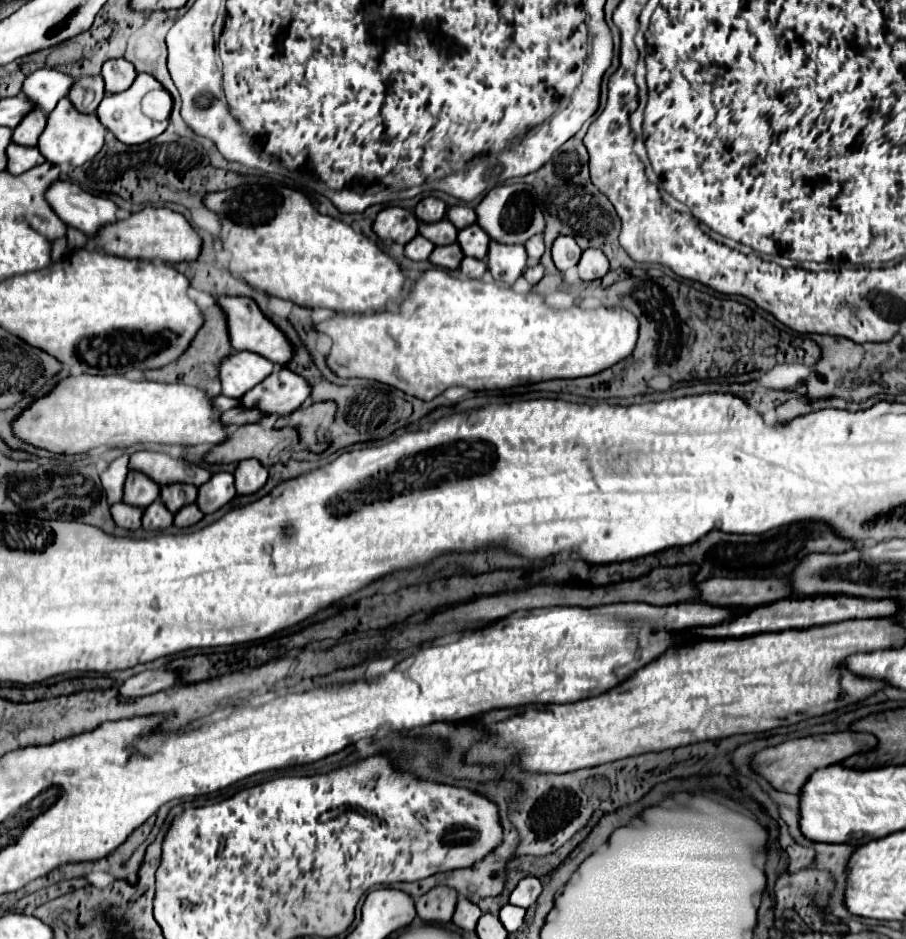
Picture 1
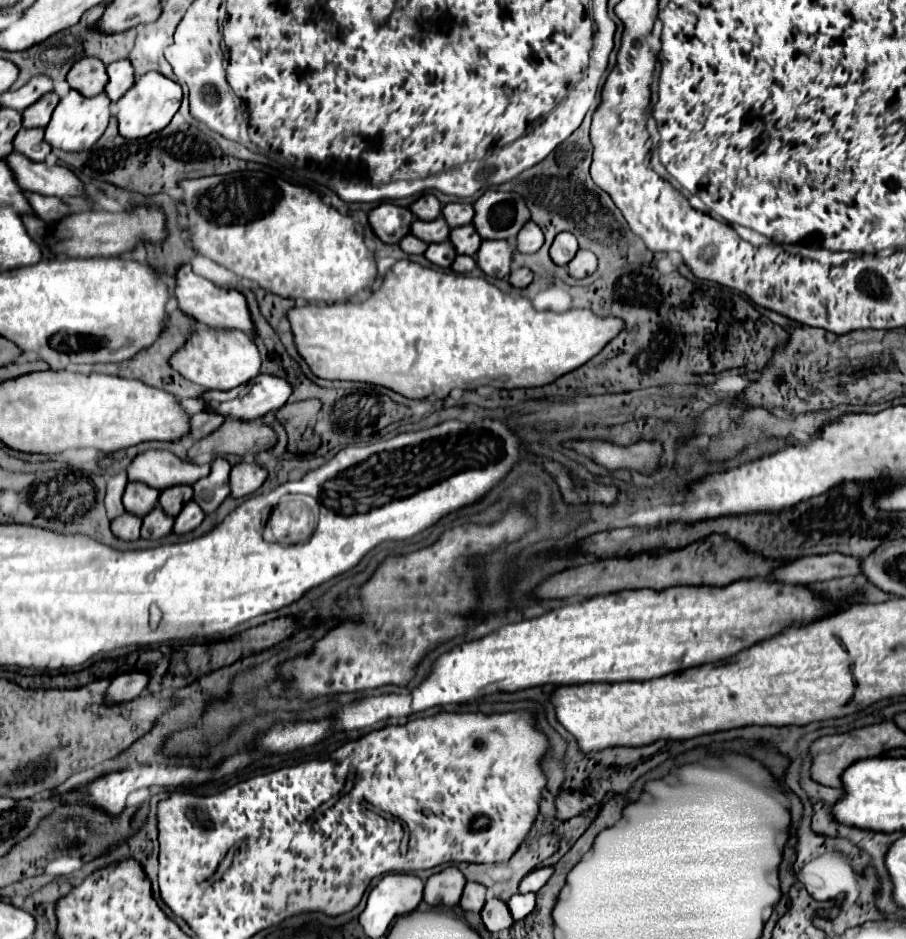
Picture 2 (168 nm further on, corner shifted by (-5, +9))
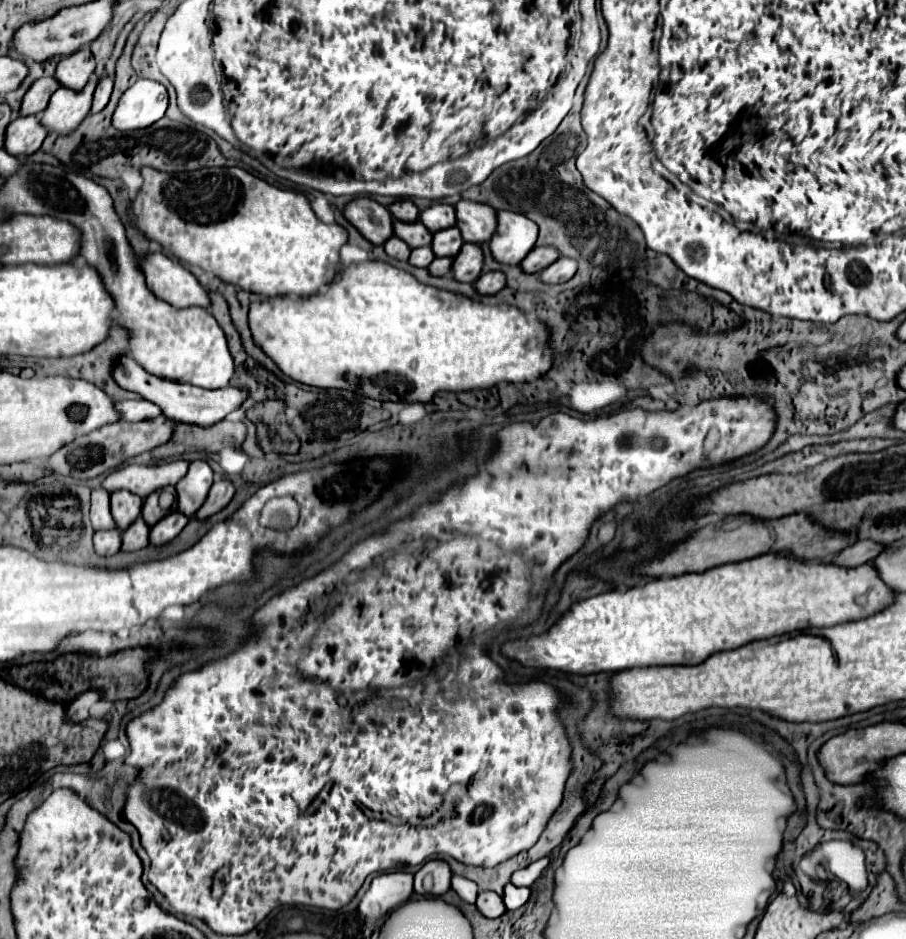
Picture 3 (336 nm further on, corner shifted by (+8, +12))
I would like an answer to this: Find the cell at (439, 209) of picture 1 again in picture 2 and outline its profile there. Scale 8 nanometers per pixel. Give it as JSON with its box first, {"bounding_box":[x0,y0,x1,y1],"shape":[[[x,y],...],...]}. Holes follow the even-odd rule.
{"bounding_box":[410,194,442,220],"shape":[[[432,194],[420,196],[410,208],[412,208],[412,214],[414,214],[416,218],[420,218],[420,220],[434,220],[434,218],[440,216],[440,210],[442,210],[440,202],[438,202],[436,196],[432,196]]]}

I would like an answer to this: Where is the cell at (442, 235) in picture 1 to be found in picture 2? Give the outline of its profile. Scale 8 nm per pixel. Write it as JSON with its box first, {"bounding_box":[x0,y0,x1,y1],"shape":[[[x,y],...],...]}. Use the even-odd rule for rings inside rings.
{"bounding_box":[410,218,450,244],"shape":[[[436,218],[432,222],[424,222],[424,220],[414,220],[410,226],[410,234],[416,234],[416,238],[422,238],[424,242],[432,244],[432,242],[444,242],[448,240],[450,228],[444,222],[444,218]]]}

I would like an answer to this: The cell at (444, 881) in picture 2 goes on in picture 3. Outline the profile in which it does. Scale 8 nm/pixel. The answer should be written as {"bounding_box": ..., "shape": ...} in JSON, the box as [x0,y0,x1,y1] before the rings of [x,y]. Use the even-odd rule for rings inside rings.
{"bounding_box":[415,859,451,895],"shape":[[[433,859],[433,861],[427,861],[417,873],[415,873],[415,893],[425,893],[421,883],[423,883],[423,877],[425,875],[433,875],[433,889],[431,889],[431,895],[443,895],[445,891],[449,891],[449,883],[451,883],[451,869],[445,861],[441,859]]]}

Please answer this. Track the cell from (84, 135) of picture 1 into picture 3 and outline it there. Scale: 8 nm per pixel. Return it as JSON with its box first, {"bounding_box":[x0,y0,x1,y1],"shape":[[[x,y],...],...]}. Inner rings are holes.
{"bounding_box":[37,75,97,135],"shape":[[[93,75],[89,83],[81,91],[71,91],[67,87],[59,87],[47,109],[37,115],[39,123],[55,131],[59,135],[71,135],[77,131],[77,127],[83,123],[83,119],[91,113],[91,103],[93,103],[93,91],[97,85],[97,77]]]}

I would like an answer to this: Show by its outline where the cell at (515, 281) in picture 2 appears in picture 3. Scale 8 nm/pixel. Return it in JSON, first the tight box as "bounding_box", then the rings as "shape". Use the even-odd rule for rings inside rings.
{"bounding_box":[475,271,507,295],"shape":[[[501,271],[483,273],[481,279],[475,283],[475,287],[477,287],[477,291],[479,291],[481,295],[495,295],[495,293],[499,293],[505,285],[507,285],[507,279],[505,279],[505,273],[501,273]]]}

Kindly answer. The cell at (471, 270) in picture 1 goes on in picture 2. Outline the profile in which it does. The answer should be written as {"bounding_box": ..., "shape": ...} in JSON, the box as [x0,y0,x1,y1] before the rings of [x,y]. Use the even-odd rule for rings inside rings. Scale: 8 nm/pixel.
{"bounding_box":[450,256,476,274],"shape":[[[456,256],[456,260],[452,262],[450,268],[458,274],[468,274],[476,268],[476,260],[474,260],[474,256]]]}

